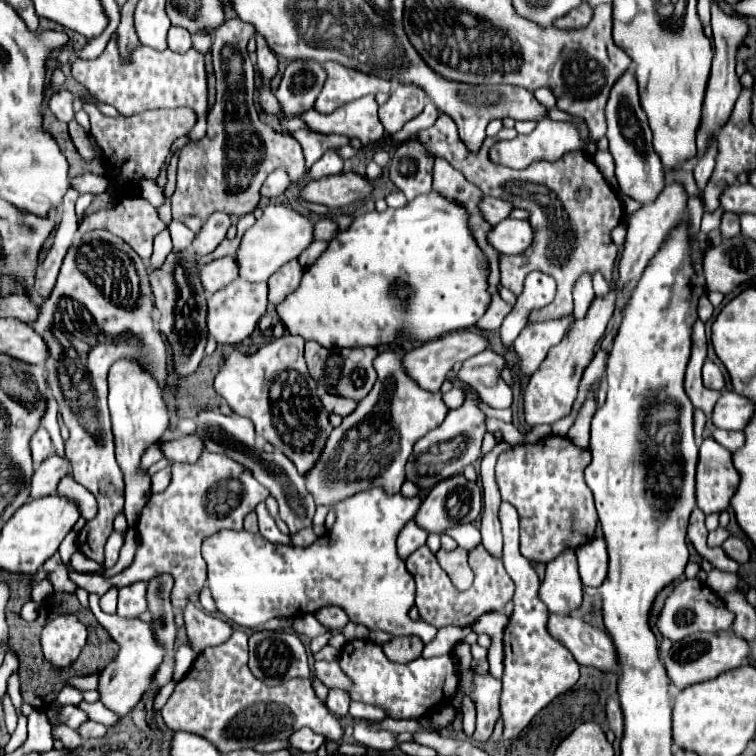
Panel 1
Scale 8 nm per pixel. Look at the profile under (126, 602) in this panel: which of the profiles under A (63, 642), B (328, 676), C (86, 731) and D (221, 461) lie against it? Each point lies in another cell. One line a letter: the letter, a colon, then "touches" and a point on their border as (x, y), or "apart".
A: apart
B: apart
C: apart
D: touches (131, 583)

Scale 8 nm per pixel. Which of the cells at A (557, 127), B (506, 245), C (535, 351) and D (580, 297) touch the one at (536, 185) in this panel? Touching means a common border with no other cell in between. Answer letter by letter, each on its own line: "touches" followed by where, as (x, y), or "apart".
A: touches (531, 163)
B: touches (528, 246)
C: touches (549, 320)
D: touches (573, 289)

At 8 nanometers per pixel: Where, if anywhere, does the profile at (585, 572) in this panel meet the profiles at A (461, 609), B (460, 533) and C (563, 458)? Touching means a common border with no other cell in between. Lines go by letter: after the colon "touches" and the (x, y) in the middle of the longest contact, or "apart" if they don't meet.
A: apart
B: apart
C: touches (584, 542)

